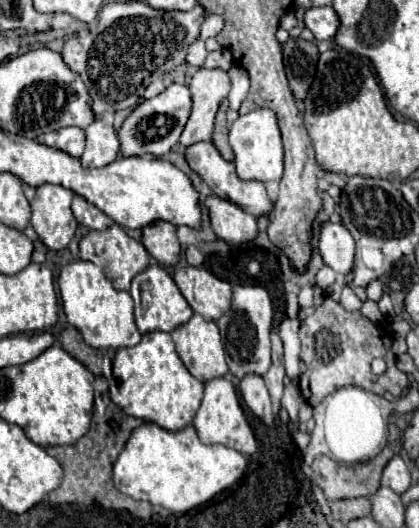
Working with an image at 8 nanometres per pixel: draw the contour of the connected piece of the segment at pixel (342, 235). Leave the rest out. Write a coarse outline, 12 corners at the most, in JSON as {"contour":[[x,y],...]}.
{"contour":[[322,223],[320,255],[336,273],[354,269],[354,239],[342,223]]}

